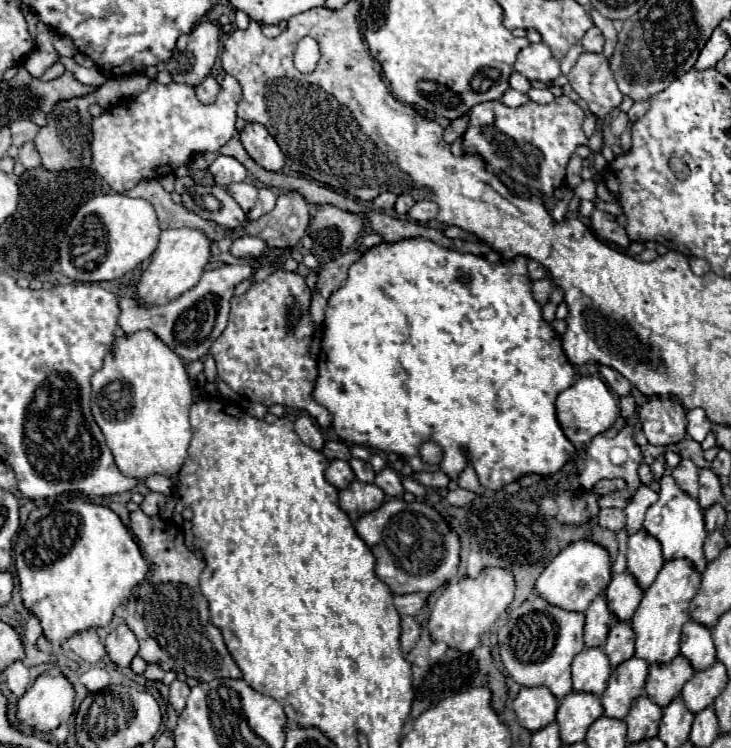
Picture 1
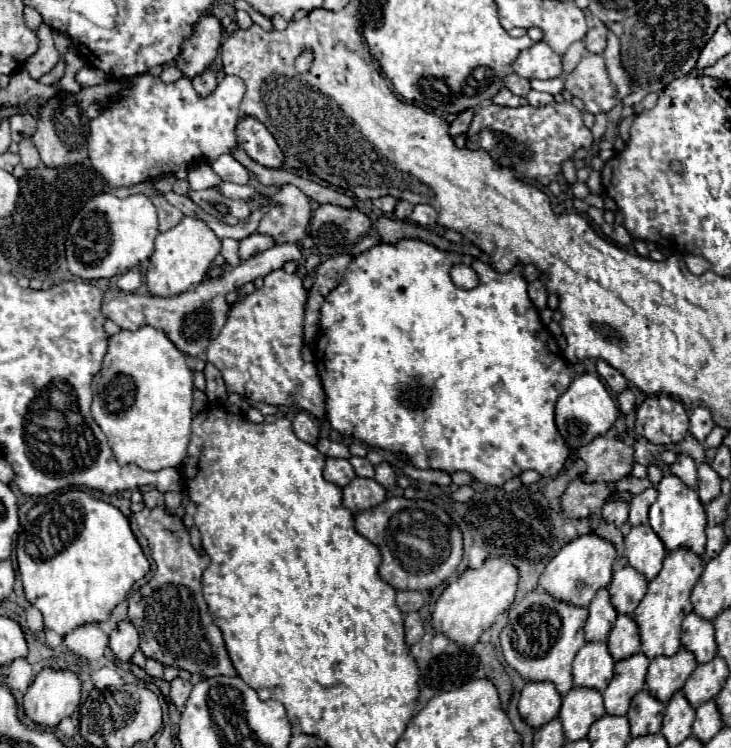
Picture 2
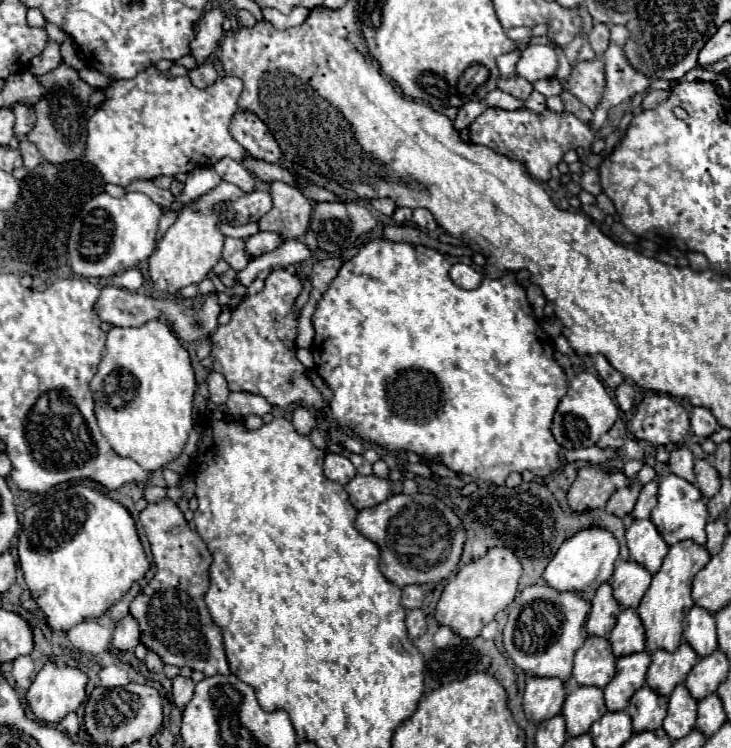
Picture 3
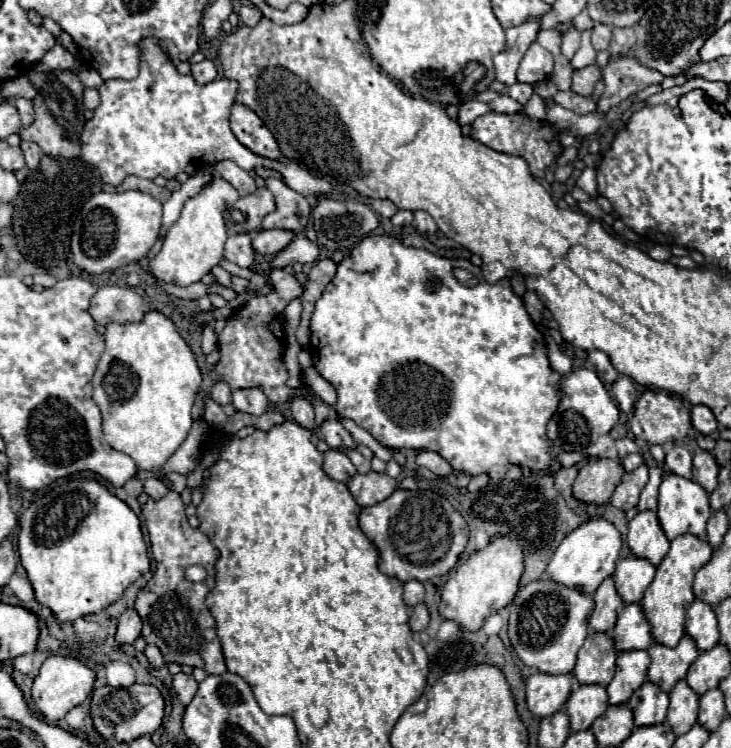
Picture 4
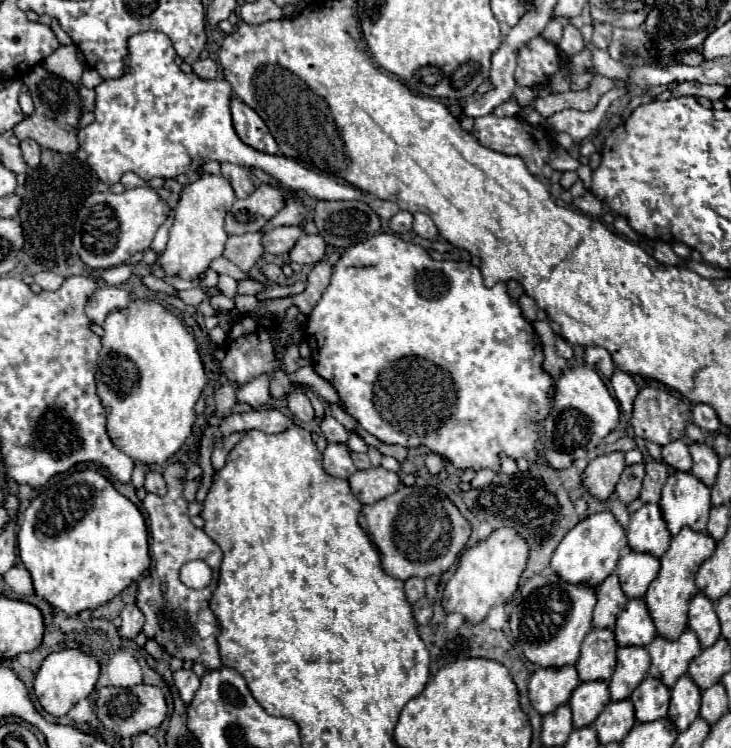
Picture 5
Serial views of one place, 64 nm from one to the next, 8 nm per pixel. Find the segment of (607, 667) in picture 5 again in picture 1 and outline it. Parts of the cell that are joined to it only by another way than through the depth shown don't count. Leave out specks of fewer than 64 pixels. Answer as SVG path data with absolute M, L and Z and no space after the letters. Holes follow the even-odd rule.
M584 648L572 662L572 690L602 696L610 670L602 648Z

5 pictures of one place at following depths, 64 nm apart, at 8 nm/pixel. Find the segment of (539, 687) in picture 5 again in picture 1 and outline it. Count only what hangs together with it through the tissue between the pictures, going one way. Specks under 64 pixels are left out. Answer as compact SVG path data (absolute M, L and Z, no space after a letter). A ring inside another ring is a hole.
M522 688L514 700L516 720L522 728L536 732L548 726L556 718L558 700L548 692L548 688Z

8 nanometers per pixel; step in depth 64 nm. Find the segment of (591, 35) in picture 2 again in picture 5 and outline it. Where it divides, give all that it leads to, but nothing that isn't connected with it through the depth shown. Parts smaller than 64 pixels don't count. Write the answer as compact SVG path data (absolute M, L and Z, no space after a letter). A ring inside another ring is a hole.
M594 22L594 36L592 36L592 44L596 48L602 48L606 50L608 44L612 40L612 26L610 24L600 24L600 22Z

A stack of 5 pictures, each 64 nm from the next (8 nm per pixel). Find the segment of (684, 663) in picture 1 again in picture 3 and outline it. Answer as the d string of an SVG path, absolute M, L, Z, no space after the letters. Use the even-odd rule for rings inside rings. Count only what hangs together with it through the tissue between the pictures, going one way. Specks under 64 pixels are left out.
M682 642L676 652L658 650L652 654L652 664L646 674L646 684L660 696L670 696L672 690L682 684L696 664L698 656L688 642Z

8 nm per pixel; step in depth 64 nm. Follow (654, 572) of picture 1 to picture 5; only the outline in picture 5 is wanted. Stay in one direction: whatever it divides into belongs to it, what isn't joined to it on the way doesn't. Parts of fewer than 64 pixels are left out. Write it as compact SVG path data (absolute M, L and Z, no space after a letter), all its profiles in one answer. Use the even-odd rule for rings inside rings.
M644 504L636 514L632 514L626 536L628 546L634 552L646 552L660 558L668 550L670 532L658 504Z

